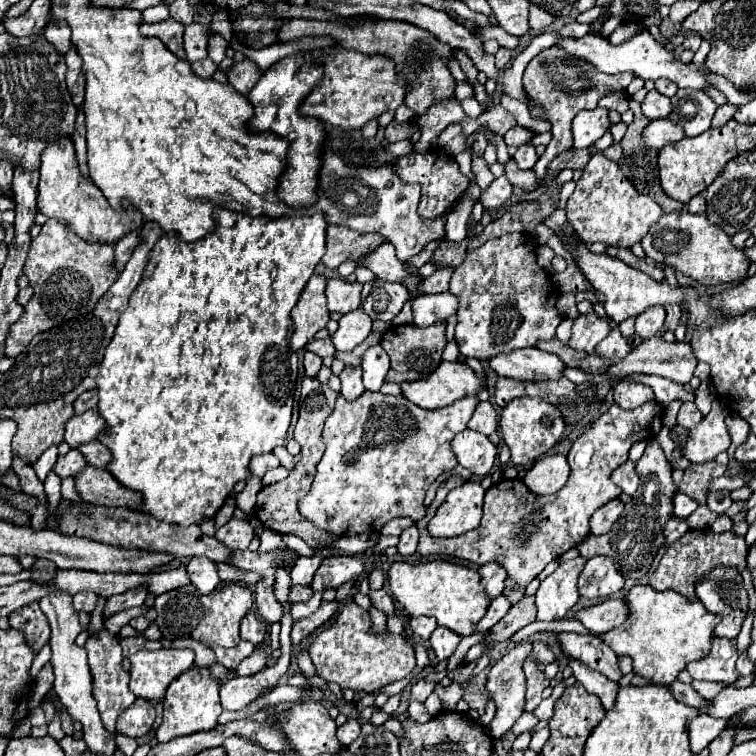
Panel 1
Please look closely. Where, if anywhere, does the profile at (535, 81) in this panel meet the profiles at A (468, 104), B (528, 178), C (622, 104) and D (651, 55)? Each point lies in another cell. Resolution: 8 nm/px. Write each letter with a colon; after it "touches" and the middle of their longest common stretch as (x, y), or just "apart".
A: apart
B: touches (536, 174)
C: touches (609, 93)
D: touches (594, 65)

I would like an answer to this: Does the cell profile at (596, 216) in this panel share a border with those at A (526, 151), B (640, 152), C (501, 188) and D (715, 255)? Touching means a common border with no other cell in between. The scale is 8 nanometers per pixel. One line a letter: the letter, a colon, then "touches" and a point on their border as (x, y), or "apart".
A: apart
B: touches (636, 190)
C: apart
D: touches (650, 226)

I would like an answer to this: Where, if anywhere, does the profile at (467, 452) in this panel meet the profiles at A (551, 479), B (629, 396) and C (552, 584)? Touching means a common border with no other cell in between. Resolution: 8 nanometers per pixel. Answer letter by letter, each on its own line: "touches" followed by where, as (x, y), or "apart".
A: apart
B: apart
C: apart

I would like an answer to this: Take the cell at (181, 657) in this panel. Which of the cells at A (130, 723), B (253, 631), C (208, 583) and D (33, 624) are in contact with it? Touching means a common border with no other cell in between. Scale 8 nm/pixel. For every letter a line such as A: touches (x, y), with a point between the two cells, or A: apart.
A: touches (146, 699)
B: apart
C: apart
D: apart

